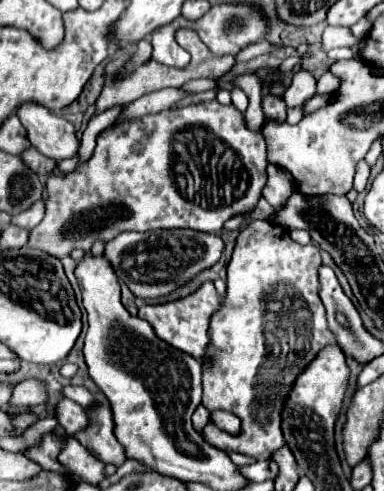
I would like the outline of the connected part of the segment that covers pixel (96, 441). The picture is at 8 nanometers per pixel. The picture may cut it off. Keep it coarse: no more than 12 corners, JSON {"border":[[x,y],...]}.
{"border":[[108,401],[88,409],[90,427],[74,437],[104,463],[128,457],[114,437]]}

